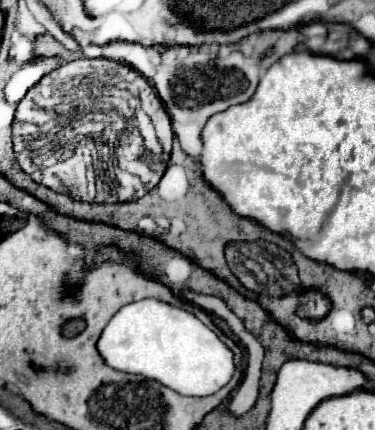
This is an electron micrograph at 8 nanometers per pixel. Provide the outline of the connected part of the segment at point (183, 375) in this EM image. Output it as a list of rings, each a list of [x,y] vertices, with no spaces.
[[[146,298],[132,302],[110,320],[98,340],[98,352],[106,364],[140,374],[184,396],[208,396],[218,392],[234,374],[232,352],[194,314],[166,302]]]

